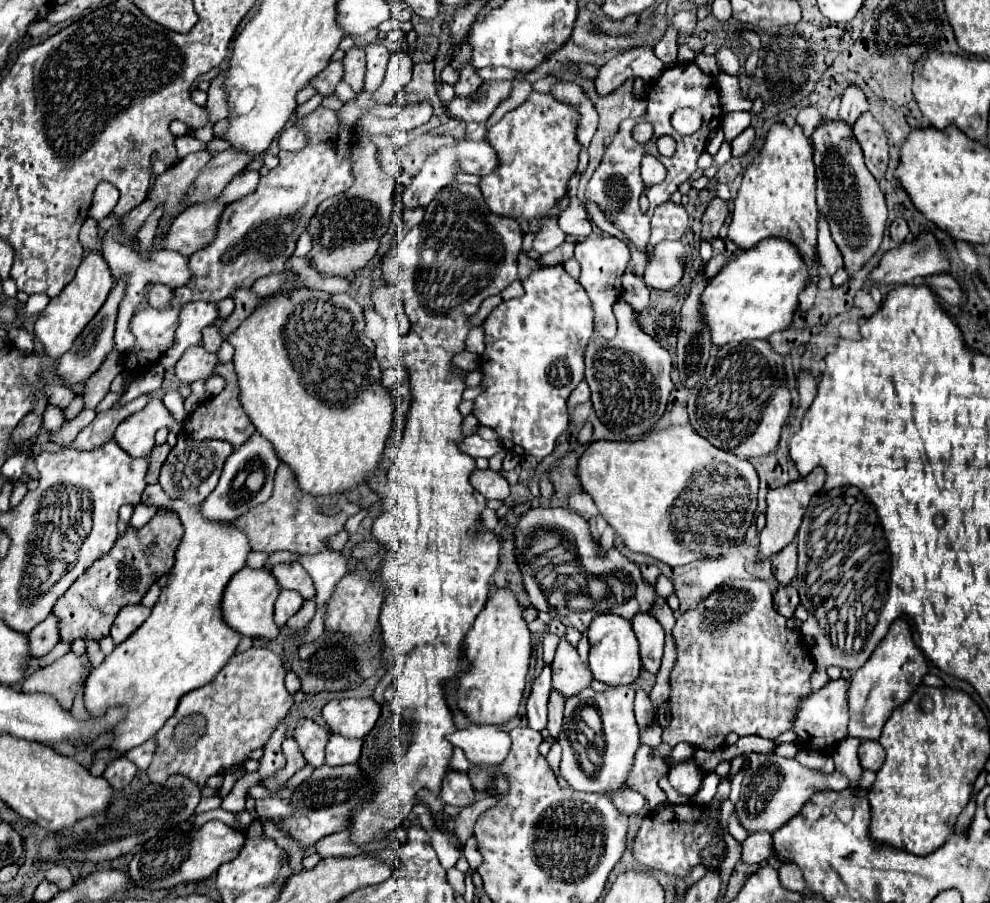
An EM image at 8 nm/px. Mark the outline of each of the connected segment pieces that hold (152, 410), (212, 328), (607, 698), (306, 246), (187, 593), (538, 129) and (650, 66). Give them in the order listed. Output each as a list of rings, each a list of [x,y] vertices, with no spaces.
[[[153,397],[145,409],[123,419],[115,431],[115,441],[131,457],[145,457],[155,447],[155,433],[167,427],[171,433],[179,435],[181,423],[177,423],[159,397]]]
[[[217,319],[213,325],[209,325],[205,331],[203,331],[203,347],[209,351],[209,353],[217,353],[221,343],[223,343],[223,337],[221,337],[221,325],[225,323],[225,319]]]
[[[621,685],[621,687],[609,687],[605,691],[593,691],[591,687],[583,689],[583,693],[569,697],[565,703],[565,711],[571,713],[571,709],[581,707],[583,703],[595,705],[601,713],[601,721],[603,721],[603,731],[605,731],[605,753],[603,753],[603,765],[599,771],[595,773],[587,773],[585,769],[577,767],[577,769],[565,769],[561,767],[561,775],[565,779],[569,779],[571,787],[579,789],[579,791],[609,791],[609,789],[619,789],[625,783],[625,777],[631,769],[633,763],[633,755],[639,749],[641,741],[639,741],[639,727],[635,721],[635,713],[633,713],[633,699],[635,699],[635,689],[631,685]]]
[[[307,231],[297,239],[297,249],[295,249],[295,257],[307,257],[307,253],[311,251],[311,237],[307,235]]]
[[[158,483],[146,486],[141,503],[171,508],[179,515],[185,535],[175,551],[175,565],[167,573],[167,583],[149,619],[119,643],[115,651],[91,671],[85,683],[85,707],[91,715],[103,715],[107,707],[129,707],[127,717],[115,727],[117,737],[111,745],[111,749],[121,753],[151,739],[175,713],[179,699],[207,685],[235,655],[243,635],[225,623],[221,599],[225,585],[245,567],[247,555],[251,553],[249,537],[237,525],[207,521],[197,505],[169,498]]]
[[[531,91],[525,103],[495,123],[487,131],[487,139],[499,155],[499,167],[479,183],[487,207],[497,215],[515,219],[549,215],[555,203],[567,193],[567,183],[579,165],[579,121],[579,111],[569,103],[551,97],[551,93]]]
[[[633,47],[607,61],[599,69],[595,85],[597,91],[603,95],[615,91],[627,79],[641,77],[645,83],[651,83],[655,81],[655,77],[659,77],[659,73],[663,73],[663,69],[665,65],[657,59],[653,47]]]

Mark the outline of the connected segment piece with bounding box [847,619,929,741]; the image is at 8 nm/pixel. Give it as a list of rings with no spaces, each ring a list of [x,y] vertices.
[[[905,619],[893,621],[889,633],[875,647],[867,663],[861,669],[857,669],[849,679],[849,689],[847,689],[849,711],[851,711],[849,735],[857,739],[877,741],[891,711],[899,707],[903,701],[907,701],[913,689],[921,683],[923,675],[927,675],[927,669],[929,669],[927,657],[915,645],[909,623]]]

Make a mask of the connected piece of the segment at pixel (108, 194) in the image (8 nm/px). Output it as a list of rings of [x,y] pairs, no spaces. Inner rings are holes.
[[[99,183],[99,187],[95,189],[95,197],[93,197],[89,215],[93,219],[101,221],[103,217],[107,217],[113,211],[117,201],[119,201],[119,191],[109,183]]]

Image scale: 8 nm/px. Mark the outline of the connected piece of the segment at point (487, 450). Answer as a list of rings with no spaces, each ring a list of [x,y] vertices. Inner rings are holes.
[[[475,433],[475,435],[469,435],[469,437],[463,439],[461,449],[463,449],[465,453],[473,455],[473,457],[485,457],[485,459],[489,459],[489,457],[501,453],[501,451],[503,451],[503,445],[501,445],[499,441],[483,441],[483,439]]]

